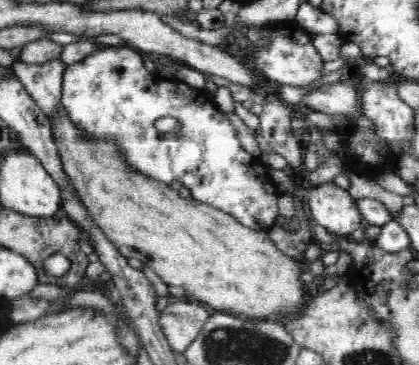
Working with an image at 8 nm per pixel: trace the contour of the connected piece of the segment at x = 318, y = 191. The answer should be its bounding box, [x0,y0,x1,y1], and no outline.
[307,181,363,237]

